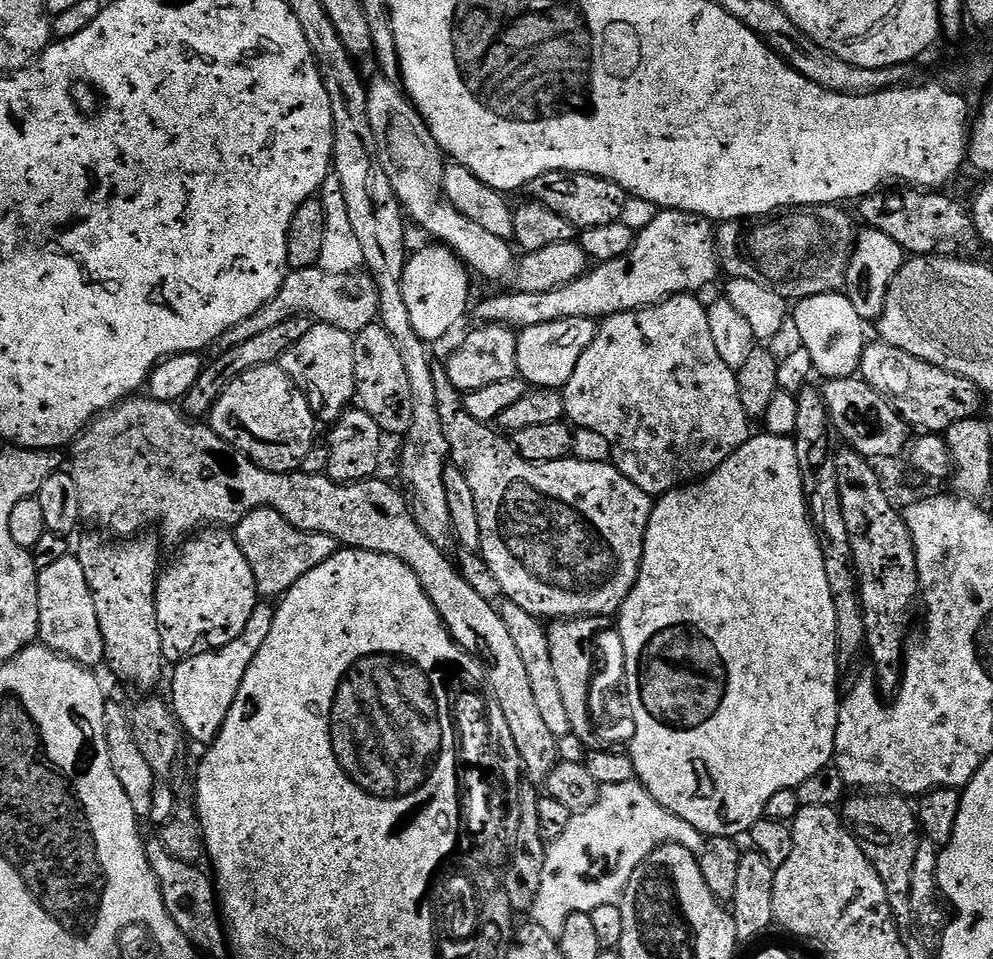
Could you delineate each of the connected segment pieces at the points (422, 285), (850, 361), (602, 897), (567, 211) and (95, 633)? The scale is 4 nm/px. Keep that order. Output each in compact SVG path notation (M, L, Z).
M436 242L433 248L413 251L408 257L402 278L402 294L410 309L410 322L425 342L440 340L460 319L468 308L469 269L451 248Z
M843 291L827 292L799 301L794 308L794 324L795 320L796 332L800 335L799 343L810 354L817 377L824 376L825 381L845 380L848 376L856 376L859 373L860 359L866 347L866 339L864 340L866 321L858 314L858 310L854 310L847 294Z
M636 780L621 782L618 786L603 786L594 806L575 813L570 818L570 826L547 845L541 886L530 911L531 923L542 926L546 934L558 938L574 914L589 913L598 906L619 904L634 870L638 870L654 850L663 844L681 844L686 850L699 854L705 839L697 828L690 826L690 822L670 814L670 810L663 808L643 786L638 786Z
M547 172L538 177L530 186L531 199L540 201L554 214L562 214L566 222L570 222L583 230L594 226L614 224L622 218L622 210L626 210L628 193L614 182L606 178L598 178L581 172Z
M69 554L66 558L62 558L59 562L52 563L51 566L39 569L38 572L38 610L40 611L40 634L38 637L39 643L43 647L51 648L52 651L65 656L67 660L72 660L75 664L80 664L86 669L92 670L97 666L95 664L103 665L104 659L104 643L102 642L102 630L98 626L98 610L94 610L94 594L90 590L90 582L86 582L86 570L82 570L82 562L79 555Z

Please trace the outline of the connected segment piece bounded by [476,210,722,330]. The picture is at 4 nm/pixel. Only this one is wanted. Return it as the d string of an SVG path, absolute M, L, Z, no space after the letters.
M660 210L650 226L636 233L631 250L622 254L622 258L614 258L605 264L597 263L574 282L554 290L542 290L542 294L509 290L498 296L488 296L477 306L476 316L481 325L502 324L513 330L546 326L546 322L558 322L566 318L586 318L599 322L605 316L613 316L619 312L639 312L642 308L652 308L672 296L703 293L703 288L714 283L716 275L721 275L721 272L720 257L716 255L716 228L713 221L689 212Z

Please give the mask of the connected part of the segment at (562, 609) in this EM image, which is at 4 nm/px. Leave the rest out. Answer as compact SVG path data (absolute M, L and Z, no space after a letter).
M433 363L432 369L434 370L434 390L438 394L438 418L442 418L442 431L446 433L451 463L460 468L462 474L466 474L466 482L474 494L474 510L478 510L478 530L480 531L478 552L483 556L486 566L490 566L490 574L494 574L494 578L498 578L501 593L505 597L508 596L507 599L511 603L522 606L522 610L526 610L530 615L544 622L567 620L570 616L615 617L619 613L620 607L626 602L630 590L634 590L634 582L640 573L644 539L654 503L653 497L638 486L634 486L634 482L630 482L630 478L621 474L616 469L616 465L611 462L582 462L569 458L558 462L535 464L522 458L516 453L516 447L513 446L507 435L501 434L495 427L489 426L483 420L475 420L468 416L468 412L464 409L464 396L454 386L454 382L450 382L447 367L443 363Z

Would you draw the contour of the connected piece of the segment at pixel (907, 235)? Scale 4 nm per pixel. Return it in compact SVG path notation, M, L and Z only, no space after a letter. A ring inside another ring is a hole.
M913 189L904 198L904 204L885 216L882 201L865 197L857 208L864 224L878 229L892 237L905 250L915 256L959 255L962 250L974 242L977 243L976 228L973 226L971 213L954 198L944 196L945 193L934 190Z

